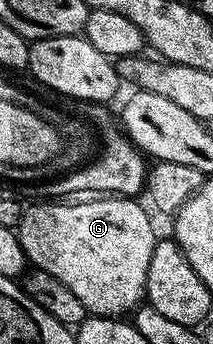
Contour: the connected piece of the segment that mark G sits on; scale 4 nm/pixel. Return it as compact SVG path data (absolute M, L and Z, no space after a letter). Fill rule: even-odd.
M87 198L84 200L87 200L84 204L71 204L75 202L47 202L51 204L35 204L32 208L28 207L26 211L24 211L23 219L20 220L17 229L19 244L23 247L23 252L27 256L28 261L30 261L38 271L53 274L53 278L57 278L57 282L65 282L65 286L69 286L69 290L73 290L73 294L76 295L77 298L81 298L81 304L87 308L90 315L119 318L140 307L140 305L144 303L147 295L149 258L153 258L153 250L157 243L155 228L151 225L152 213L150 211L147 213L146 210L138 204L140 201L135 198Z

